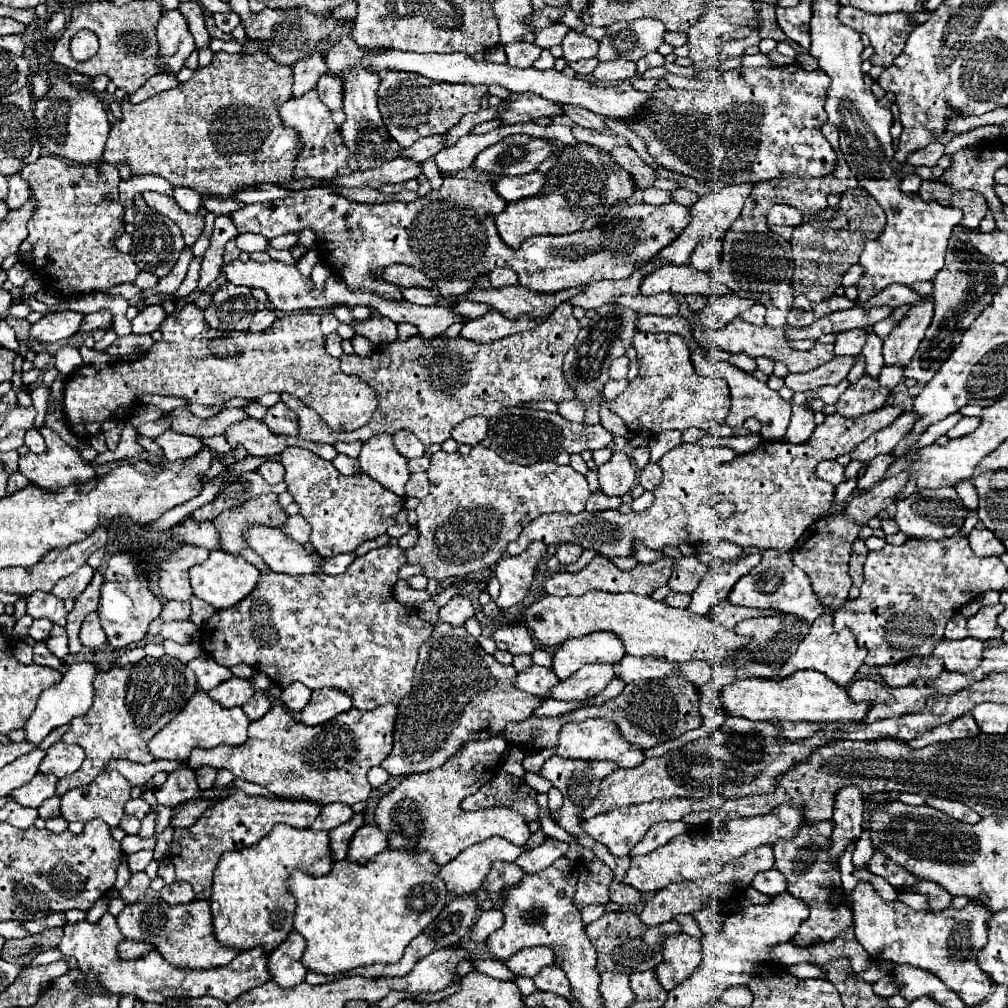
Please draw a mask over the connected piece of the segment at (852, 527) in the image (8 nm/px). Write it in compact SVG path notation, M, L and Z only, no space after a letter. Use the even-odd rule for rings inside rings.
M902 471L890 479L882 479L872 489L866 489L860 495L852 497L846 513L824 517L824 519L816 521L812 527L808 527L802 533L802 539L798 539L798 543L792 547L790 553L792 553L794 565L798 565L810 577L810 585L812 585L816 597L832 613L842 609L842 605L848 599L848 591L852 587L852 579L848 575L848 559L852 553L852 543L858 537L858 531L868 523L868 519L876 517L876 513L880 509L884 509L896 501L894 495L906 487L908 479L910 479L910 473L906 473L906 471Z

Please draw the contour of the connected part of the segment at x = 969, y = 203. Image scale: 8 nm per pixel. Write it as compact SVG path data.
M940 187L938 193L932 193L938 203L946 207L960 207L964 211L964 227L968 229L978 229L988 205L982 195L976 191L950 191L948 187Z

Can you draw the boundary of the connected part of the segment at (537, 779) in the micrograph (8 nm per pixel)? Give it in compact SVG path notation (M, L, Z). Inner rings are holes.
M526 771L524 781L526 781L536 793L548 793L548 791L552 789L552 783L550 783L548 779L542 779L542 777L536 775L536 773L528 773L528 771Z

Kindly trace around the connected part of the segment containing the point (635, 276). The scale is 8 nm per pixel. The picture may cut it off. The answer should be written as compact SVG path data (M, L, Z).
M648 263L646 267L634 271L630 277L620 279L620 281L594 281L586 287L584 293L576 295L570 299L572 305L576 307L584 307L584 309L596 309L604 303L610 303L612 297L630 293L630 295L638 295L638 287L642 283L642 277L646 275L646 271L652 271L656 267L656 263Z

